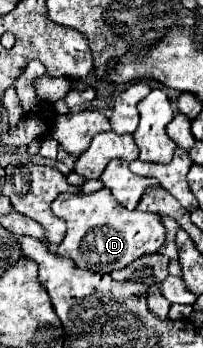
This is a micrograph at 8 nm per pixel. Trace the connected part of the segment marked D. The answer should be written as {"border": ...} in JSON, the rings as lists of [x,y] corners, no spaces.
{"border":[[[100,188],[94,194],[60,194],[52,202],[52,212],[68,224],[66,236],[56,252],[72,258],[80,268],[98,274],[110,274],[144,254],[154,254],[166,238],[166,230],[158,214],[140,210],[128,212],[114,200],[108,188]]]}

